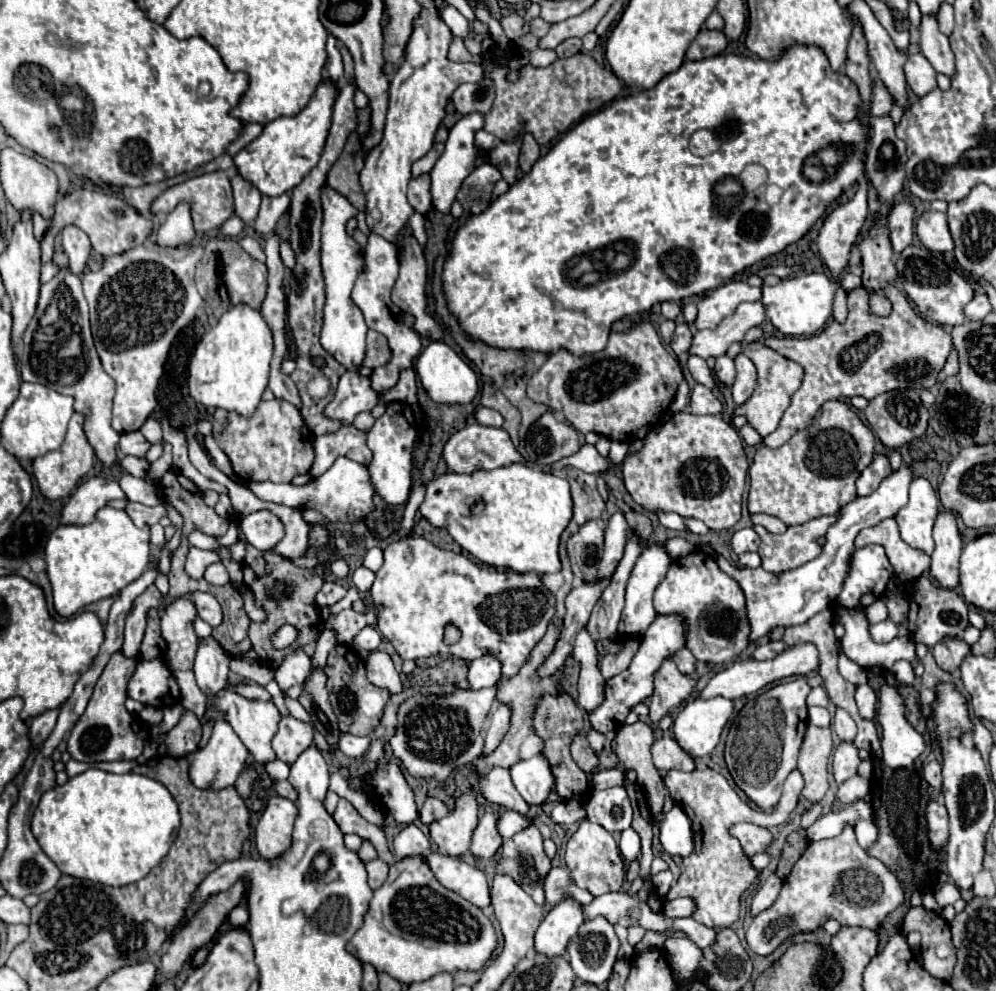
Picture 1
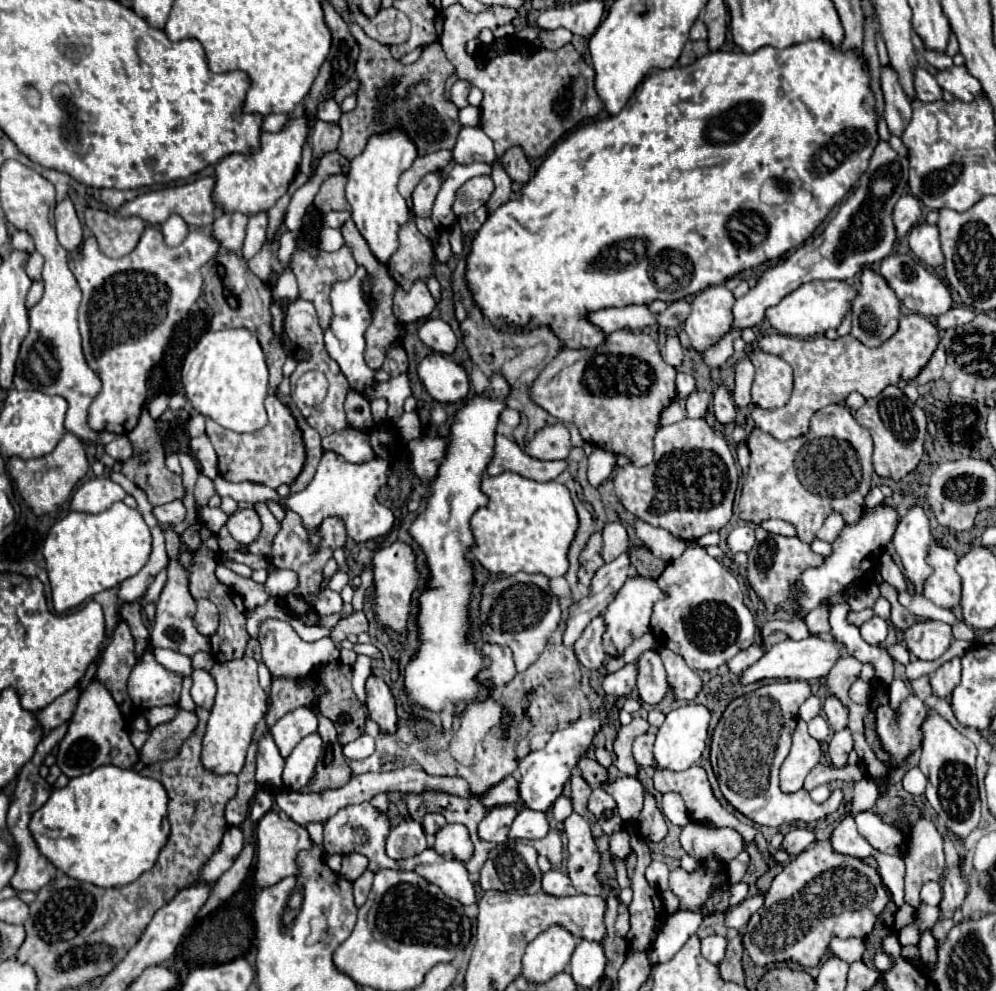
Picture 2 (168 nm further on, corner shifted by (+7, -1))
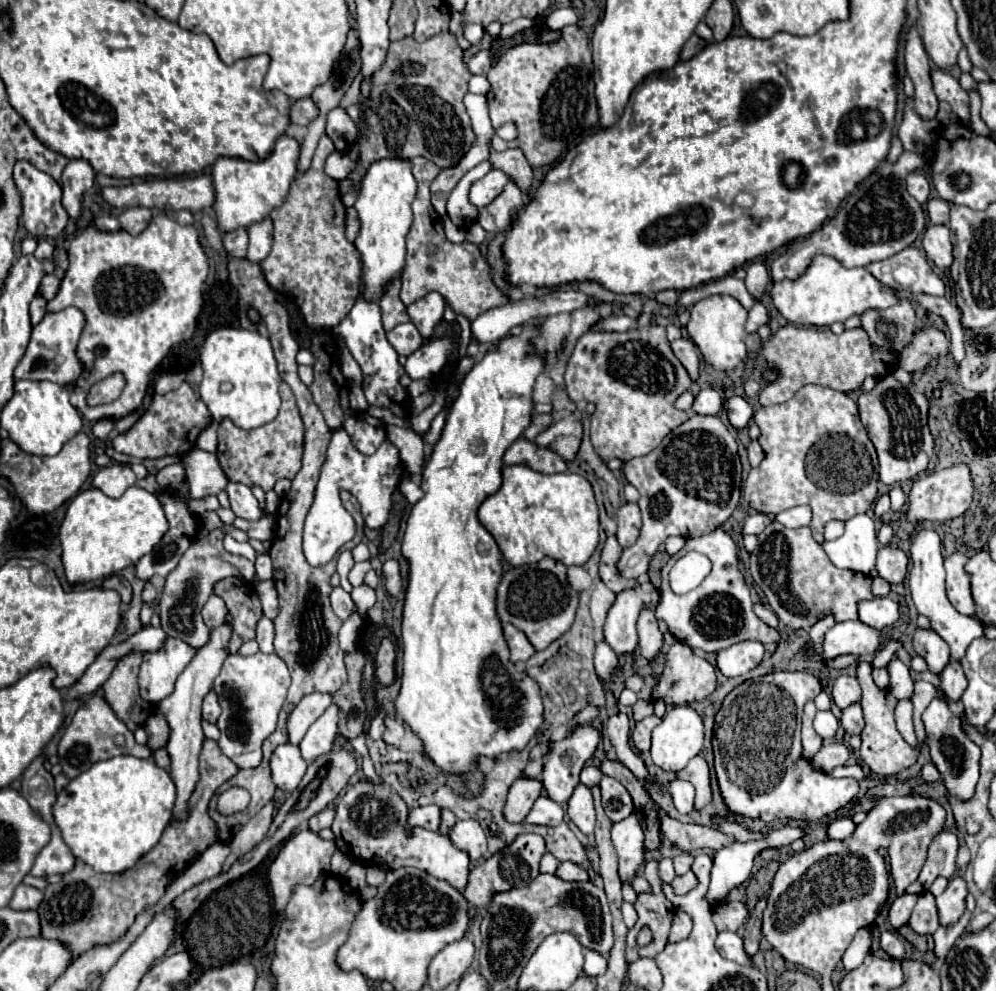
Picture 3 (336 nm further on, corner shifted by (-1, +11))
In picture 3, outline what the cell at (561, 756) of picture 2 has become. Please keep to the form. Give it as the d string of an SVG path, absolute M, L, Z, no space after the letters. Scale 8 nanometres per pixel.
M581 725L581 727L575 727L573 733L569 737L565 737L563 741L557 741L557 743L551 743L551 751L545 755L545 765L543 765L543 787L547 791L547 795L563 805L571 799L571 793L573 789L579 785L579 773L585 765L585 761L595 753L597 749L597 743L599 743L601 735L597 733L595 727L591 725Z

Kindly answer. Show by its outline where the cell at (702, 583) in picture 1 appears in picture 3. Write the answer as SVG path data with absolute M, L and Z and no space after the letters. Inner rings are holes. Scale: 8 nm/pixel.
M715 529L713 533L703 535L703 537L687 539L687 545L679 553L671 555L671 559L661 571L661 601L655 609L655 617L663 619L669 625L669 631L673 633L677 641L689 645L691 649L701 649L709 653L717 653L721 649L727 649L747 639L759 641L763 645L781 641L781 635L777 633L777 629L771 629L753 613L749 587L745 583L745 577L739 571L737 545L731 539L731 535L725 533L723 529ZM689 551L699 551L707 555L709 561L713 563L713 569L699 587L695 587L693 591L685 595L675 595L669 589L669 569L679 559L679 555L685 555Z

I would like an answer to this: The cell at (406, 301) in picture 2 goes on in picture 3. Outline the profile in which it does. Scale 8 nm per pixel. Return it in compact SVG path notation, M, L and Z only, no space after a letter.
M429 293L427 297L411 303L407 307L409 319L417 325L419 333L429 341L433 335L435 325L443 319L443 311L445 311L445 301L439 293Z

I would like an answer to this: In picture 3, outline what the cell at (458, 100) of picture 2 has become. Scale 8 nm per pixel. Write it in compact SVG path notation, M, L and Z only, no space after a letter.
M481 49L479 53L475 53L469 61L467 67L473 75L487 75L491 69L491 51L489 49Z

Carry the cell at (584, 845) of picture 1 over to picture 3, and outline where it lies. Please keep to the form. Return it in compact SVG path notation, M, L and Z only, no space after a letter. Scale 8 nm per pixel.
M579 783L575 787L573 797L569 799L569 807L567 807L569 819L585 833L585 835L593 835L593 827L595 827L595 809L593 809L593 795L591 789L583 783Z

